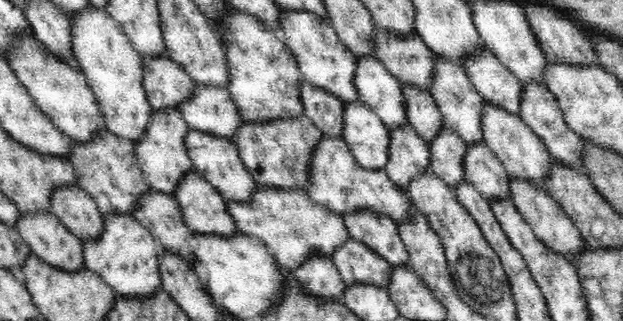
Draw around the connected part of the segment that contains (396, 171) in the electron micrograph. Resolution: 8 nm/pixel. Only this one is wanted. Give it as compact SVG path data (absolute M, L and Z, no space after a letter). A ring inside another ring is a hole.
M410 125L401 126L399 129L390 131L389 154L390 158L385 170L389 179L398 184L398 186L407 186L415 178L426 173L434 174L430 144L420 138Z

